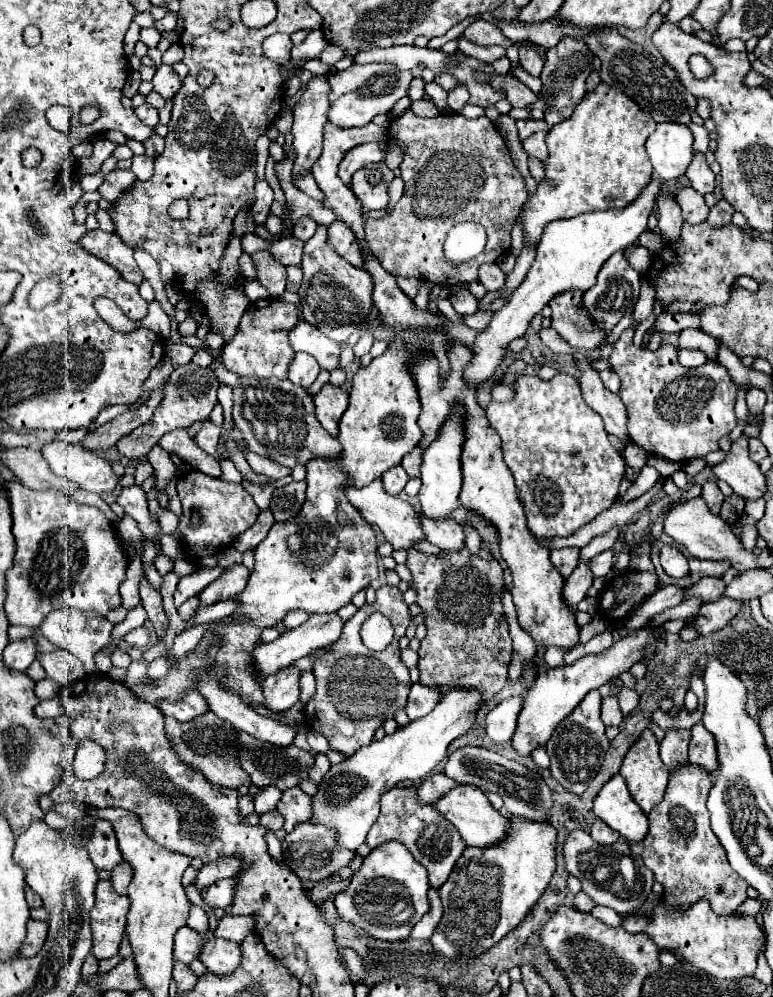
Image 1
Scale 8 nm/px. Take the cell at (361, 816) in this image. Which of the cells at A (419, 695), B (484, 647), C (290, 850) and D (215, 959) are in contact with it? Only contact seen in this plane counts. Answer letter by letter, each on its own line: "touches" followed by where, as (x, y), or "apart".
A: touches (429, 712)
B: touches (465, 689)
C: touches (336, 835)
D: apart

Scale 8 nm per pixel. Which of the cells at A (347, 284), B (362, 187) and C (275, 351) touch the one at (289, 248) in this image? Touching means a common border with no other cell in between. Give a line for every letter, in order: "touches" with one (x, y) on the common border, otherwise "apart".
A: touches (302, 254)
B: apart
C: apart

